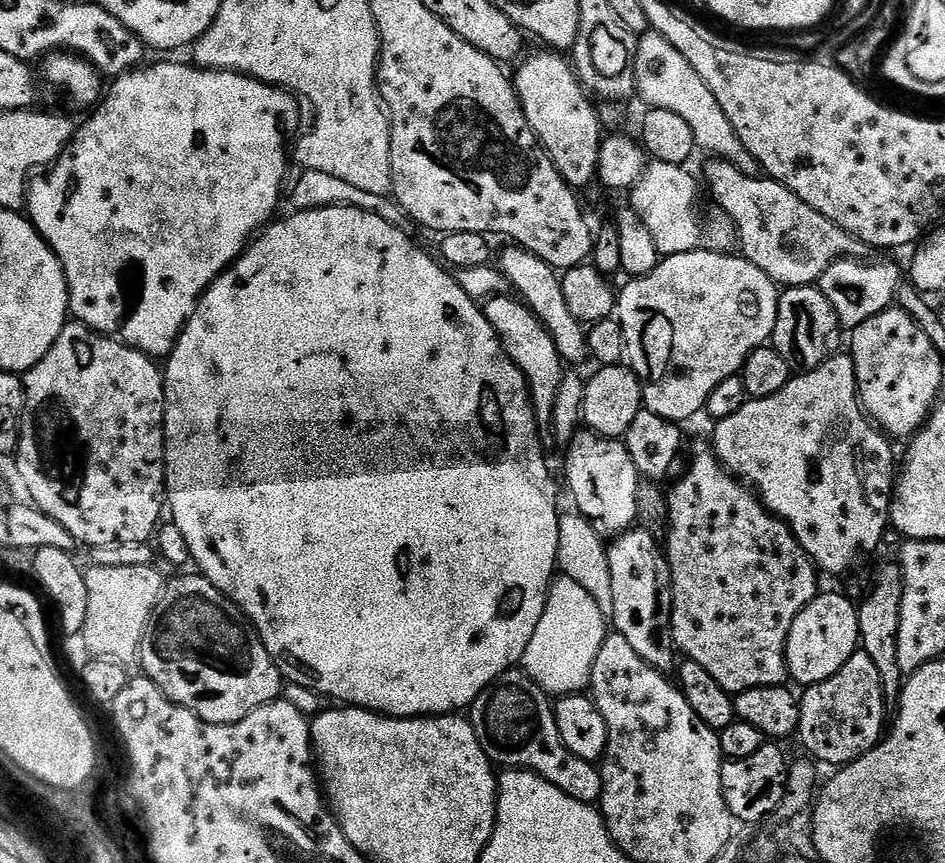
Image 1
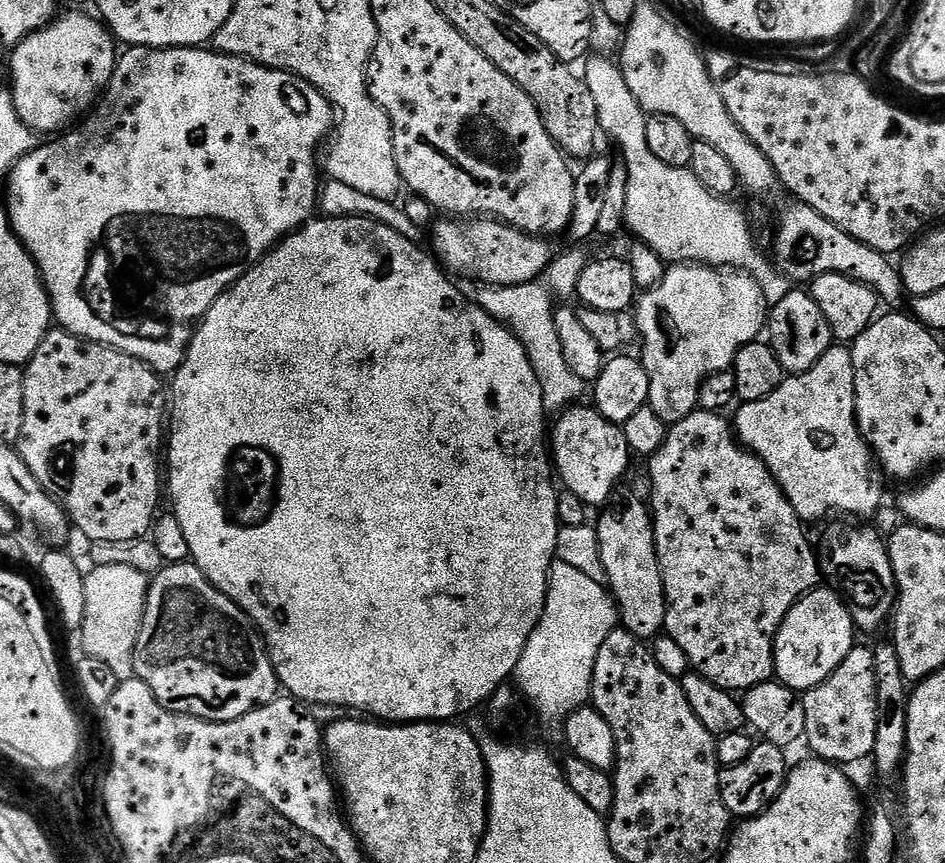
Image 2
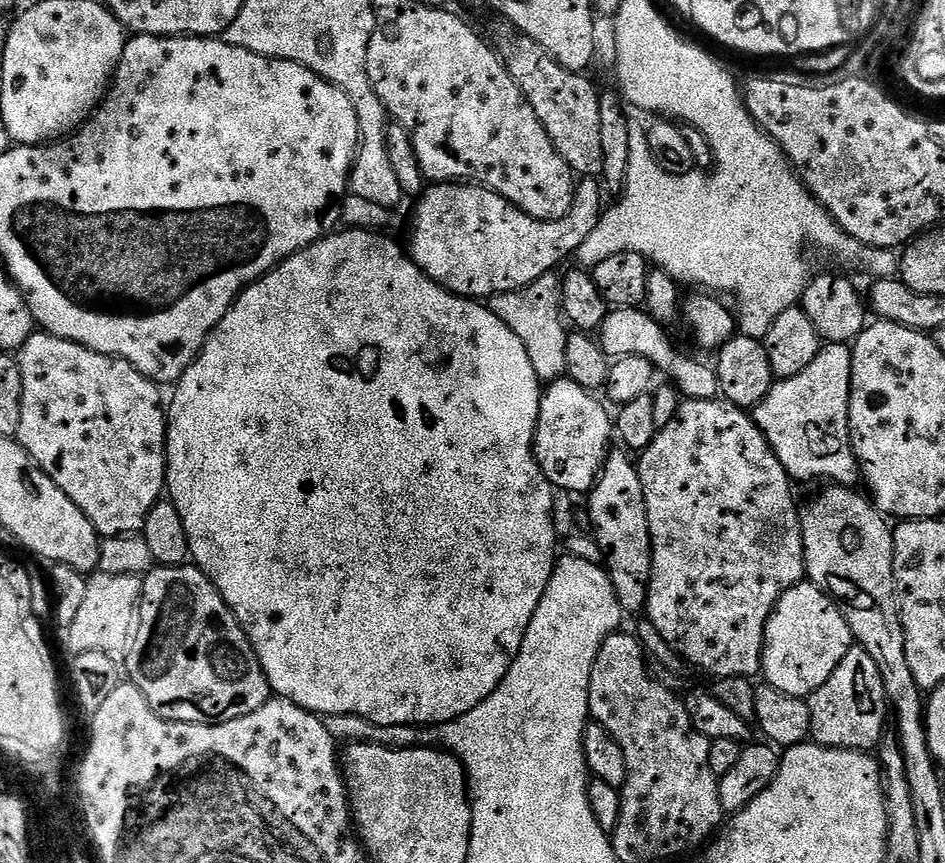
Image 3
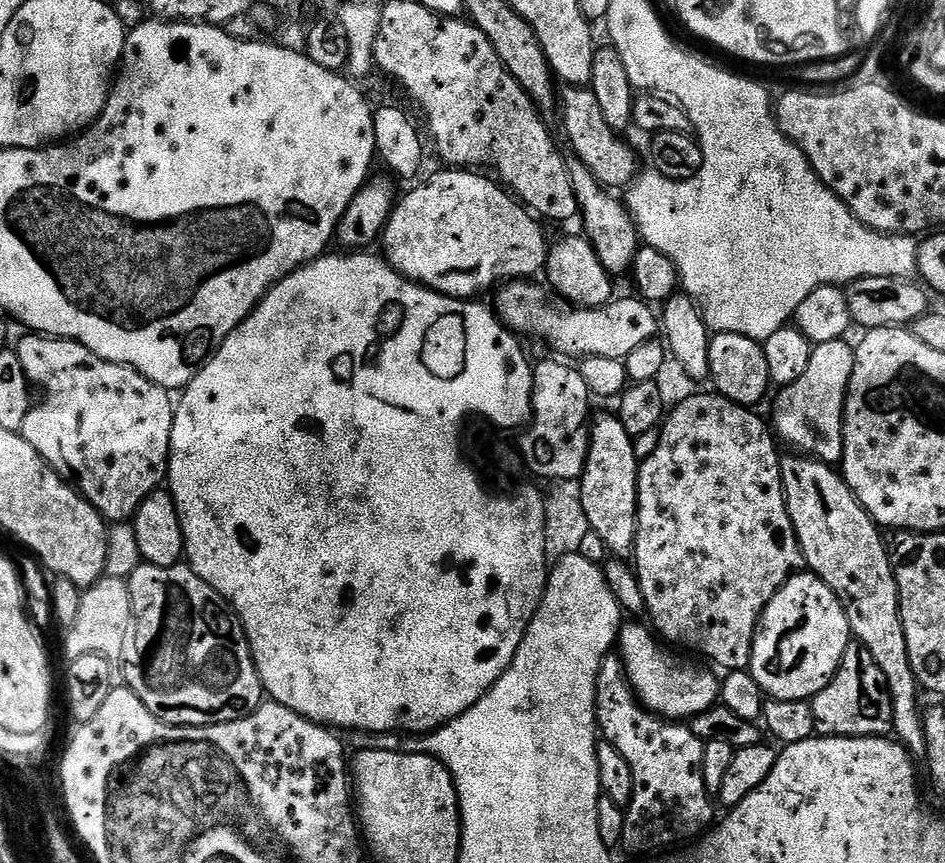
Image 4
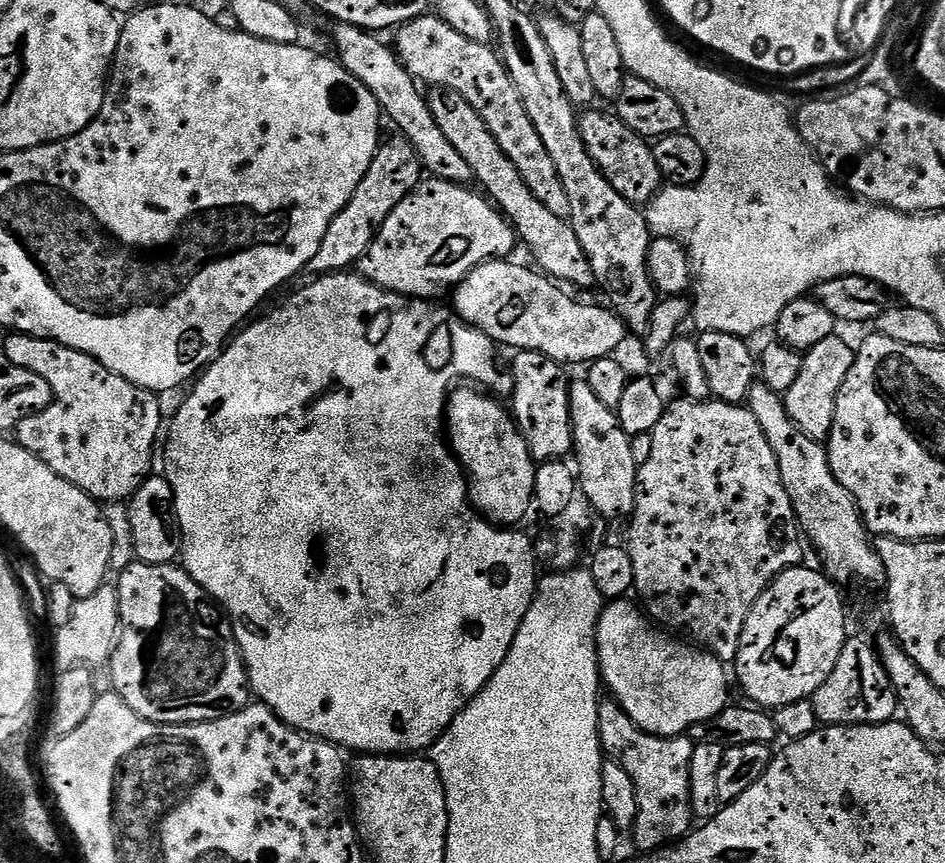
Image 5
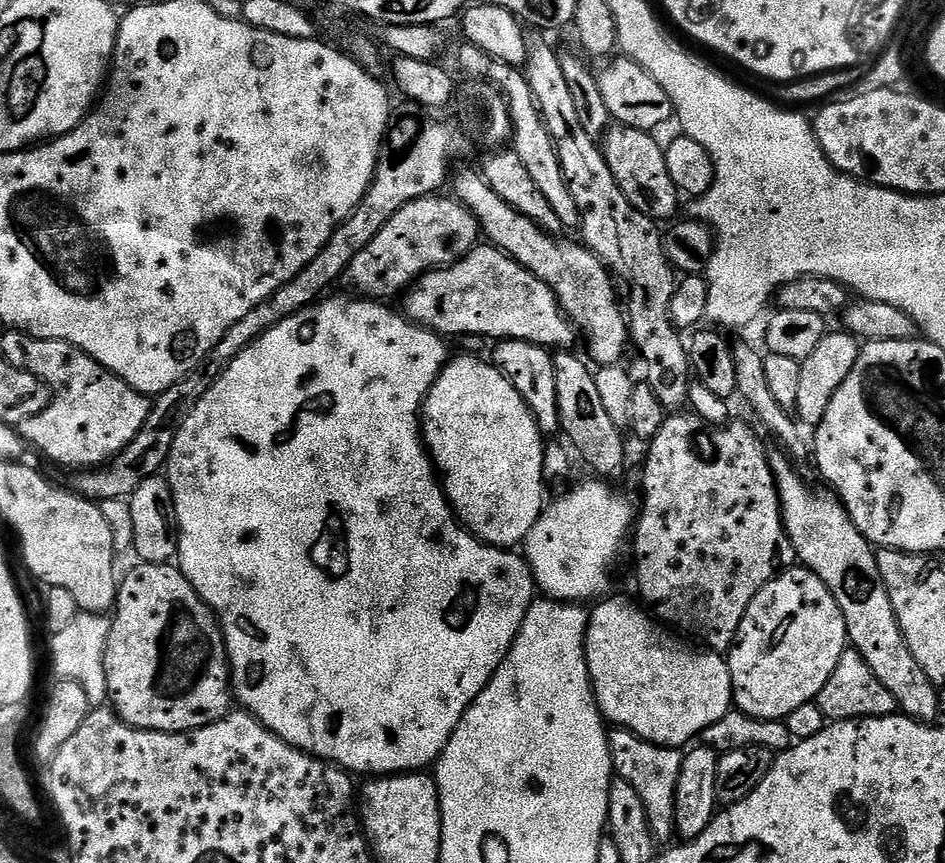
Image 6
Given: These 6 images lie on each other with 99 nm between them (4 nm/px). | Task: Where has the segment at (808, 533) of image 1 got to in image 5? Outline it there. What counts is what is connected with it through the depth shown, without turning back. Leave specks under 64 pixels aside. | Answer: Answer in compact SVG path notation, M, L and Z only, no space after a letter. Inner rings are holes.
M834 334L826 338L826 342L818 342L818 346L803 353L803 358L802 374L798 374L794 386L783 393L784 405L790 418L794 418L794 422L805 434L824 442L832 433L836 399L842 390L842 382L846 382L846 374L850 374L850 366L854 366L856 354L853 345L848 345L840 334Z

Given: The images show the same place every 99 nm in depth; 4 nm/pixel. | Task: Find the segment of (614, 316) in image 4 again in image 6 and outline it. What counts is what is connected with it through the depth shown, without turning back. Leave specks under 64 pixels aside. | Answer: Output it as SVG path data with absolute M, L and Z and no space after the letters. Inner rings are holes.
M477 246L450 267L435 268L433 272L421 276L412 285L403 300L403 315L407 316L412 323L421 324L423 328L428 328L431 332L438 332L445 338L489 336L492 342L521 340L531 344L541 344L542 347L549 350L571 349L572 343L578 340L577 329L560 309L556 295L550 290L548 284L539 280L532 272L527 272L508 253L491 246Z

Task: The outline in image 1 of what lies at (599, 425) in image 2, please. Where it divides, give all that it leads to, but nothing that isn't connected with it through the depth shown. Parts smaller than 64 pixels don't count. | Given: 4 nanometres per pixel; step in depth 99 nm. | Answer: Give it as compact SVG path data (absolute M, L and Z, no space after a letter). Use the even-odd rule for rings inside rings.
M580 430L566 445L566 452L568 457L564 460L564 476L568 479L572 500L576 503L573 504L575 511L587 518L605 538L615 538L633 527L637 523L636 515L640 512L642 477L630 458L627 443L623 439L608 439L591 430Z

